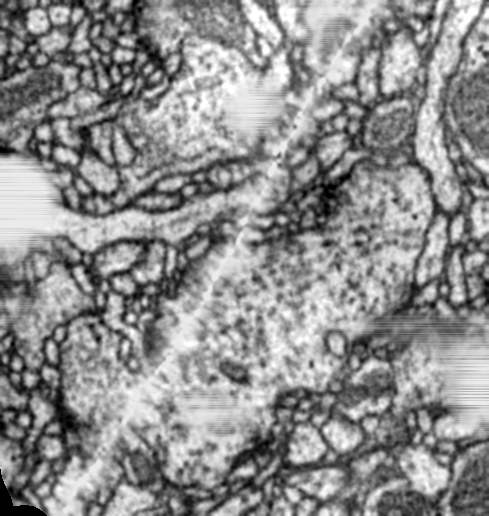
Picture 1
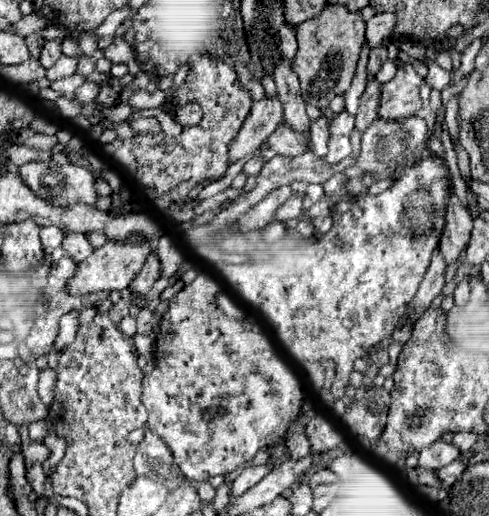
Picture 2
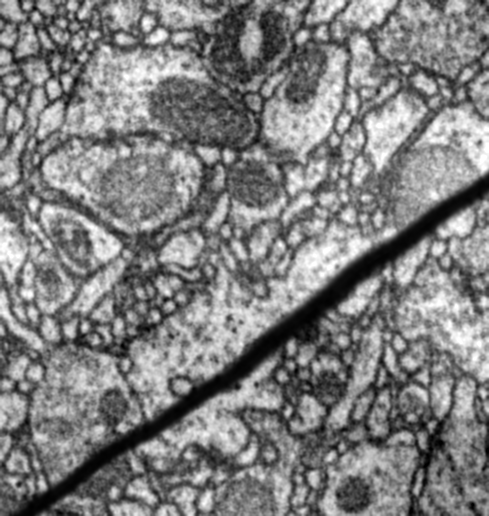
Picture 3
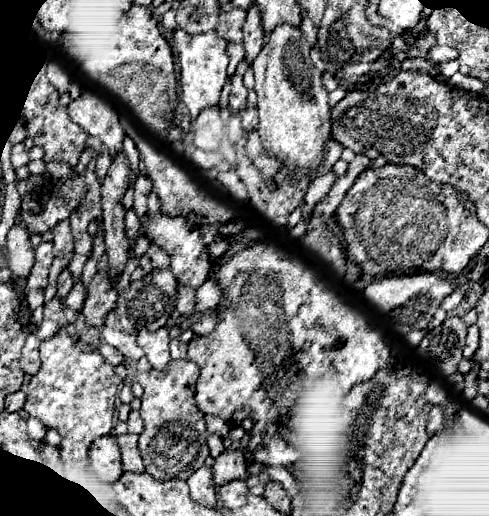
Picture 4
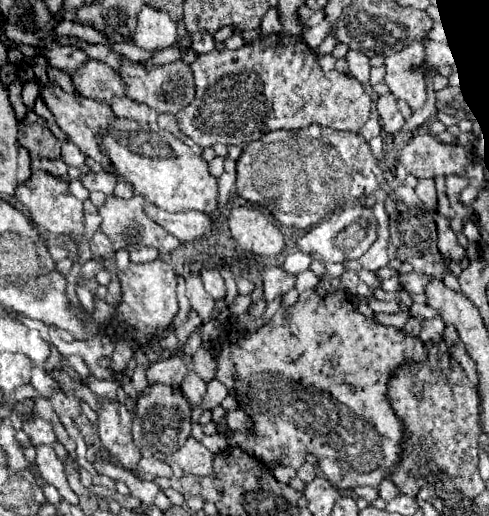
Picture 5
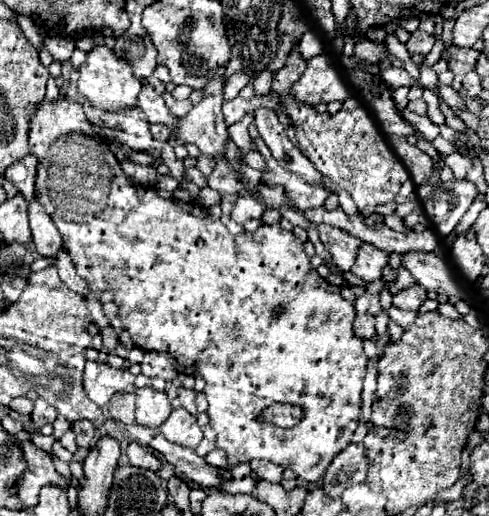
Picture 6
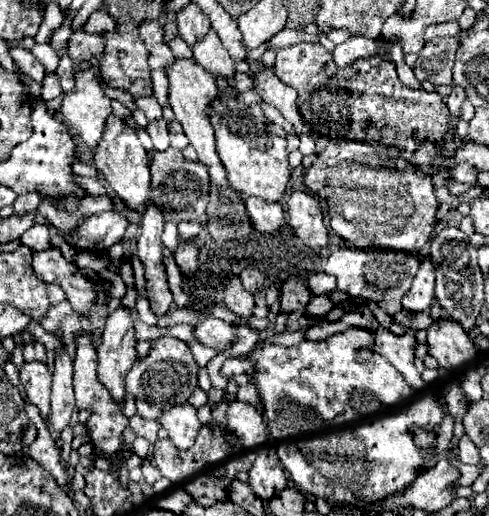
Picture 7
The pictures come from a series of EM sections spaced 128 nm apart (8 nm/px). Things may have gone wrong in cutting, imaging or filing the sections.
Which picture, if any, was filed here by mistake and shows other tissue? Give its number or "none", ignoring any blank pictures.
none

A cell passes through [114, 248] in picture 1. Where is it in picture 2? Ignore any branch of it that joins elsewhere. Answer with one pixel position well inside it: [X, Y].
[111, 267]

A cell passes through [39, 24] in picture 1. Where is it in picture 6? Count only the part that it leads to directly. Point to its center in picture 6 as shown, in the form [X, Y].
[468, 29]

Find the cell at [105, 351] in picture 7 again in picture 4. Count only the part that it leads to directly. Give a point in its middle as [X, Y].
[101, 299]

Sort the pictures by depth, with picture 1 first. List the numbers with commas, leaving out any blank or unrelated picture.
1, 2, 6, 3, 4, 5, 7

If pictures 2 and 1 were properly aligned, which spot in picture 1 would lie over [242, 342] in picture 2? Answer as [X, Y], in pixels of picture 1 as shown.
[220, 355]

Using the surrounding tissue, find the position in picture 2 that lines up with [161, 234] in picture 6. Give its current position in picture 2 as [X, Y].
[330, 268]

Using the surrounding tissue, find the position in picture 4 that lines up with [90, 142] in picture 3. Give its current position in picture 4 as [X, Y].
[465, 189]

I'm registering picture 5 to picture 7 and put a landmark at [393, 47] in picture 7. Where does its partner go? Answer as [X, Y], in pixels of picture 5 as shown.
[283, 31]

